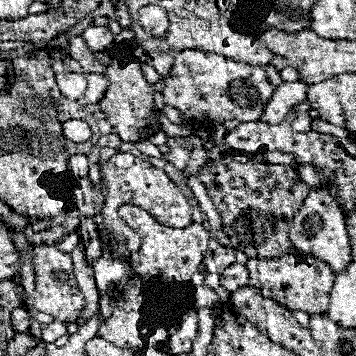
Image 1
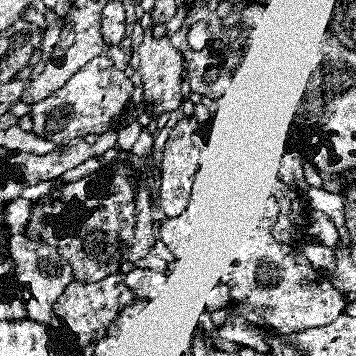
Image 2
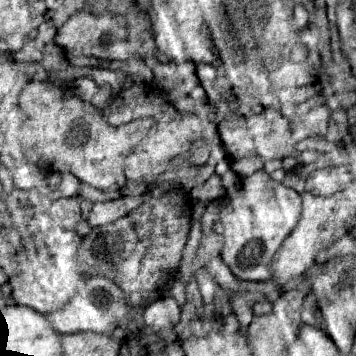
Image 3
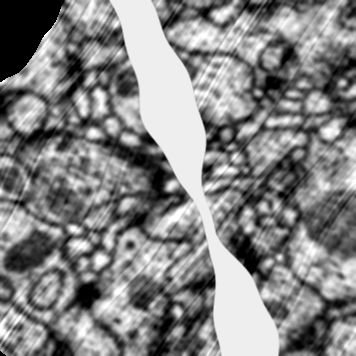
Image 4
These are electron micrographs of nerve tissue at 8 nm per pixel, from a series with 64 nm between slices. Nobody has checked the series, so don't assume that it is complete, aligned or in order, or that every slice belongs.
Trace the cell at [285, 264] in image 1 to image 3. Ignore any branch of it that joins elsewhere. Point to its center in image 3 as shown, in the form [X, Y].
[44, 278]

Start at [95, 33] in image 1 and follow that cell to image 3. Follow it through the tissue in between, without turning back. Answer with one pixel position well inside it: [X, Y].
[315, 122]

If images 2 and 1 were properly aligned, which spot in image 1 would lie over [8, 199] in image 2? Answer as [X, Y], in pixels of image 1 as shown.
[315, 156]

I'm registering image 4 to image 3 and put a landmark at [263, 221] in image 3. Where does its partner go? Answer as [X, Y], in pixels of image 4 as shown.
[212, 79]

